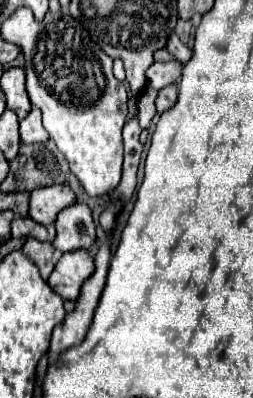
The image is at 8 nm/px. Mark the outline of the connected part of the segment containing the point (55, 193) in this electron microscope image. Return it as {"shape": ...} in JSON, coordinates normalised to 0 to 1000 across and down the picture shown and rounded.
{"shape":[[[174,467],[119,482],[119,548],[134,558],[158,558],[166,568],[213,563],[237,528],[269,523],[300,508],[292,482],[277,467]]]}

